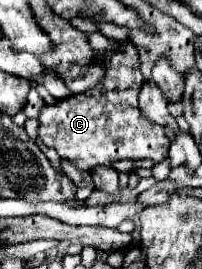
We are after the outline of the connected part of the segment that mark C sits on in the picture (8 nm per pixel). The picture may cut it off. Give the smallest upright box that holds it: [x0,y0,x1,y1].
[38,41,170,171]

